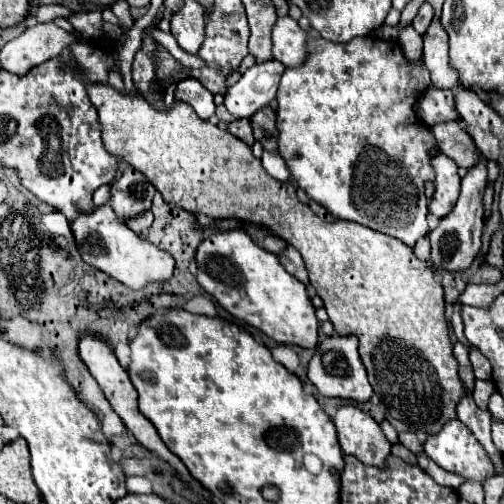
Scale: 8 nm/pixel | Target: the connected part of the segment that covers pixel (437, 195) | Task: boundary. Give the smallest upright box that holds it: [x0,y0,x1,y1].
[428,155,460,217]

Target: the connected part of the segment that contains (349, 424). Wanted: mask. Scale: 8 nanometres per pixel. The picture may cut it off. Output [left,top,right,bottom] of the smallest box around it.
[332,407,390,467]

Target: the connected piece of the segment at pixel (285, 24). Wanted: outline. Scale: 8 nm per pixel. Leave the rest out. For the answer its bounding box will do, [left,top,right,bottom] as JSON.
[272,17,306,67]

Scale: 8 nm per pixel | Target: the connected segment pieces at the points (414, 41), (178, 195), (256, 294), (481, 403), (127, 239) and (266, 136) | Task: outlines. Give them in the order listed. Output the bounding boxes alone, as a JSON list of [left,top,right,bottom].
[[400,27,422,63],[72,65,464,433],[196,229,318,347],[474,381,494,409],[70,203,174,289],[250,107,276,151]]

